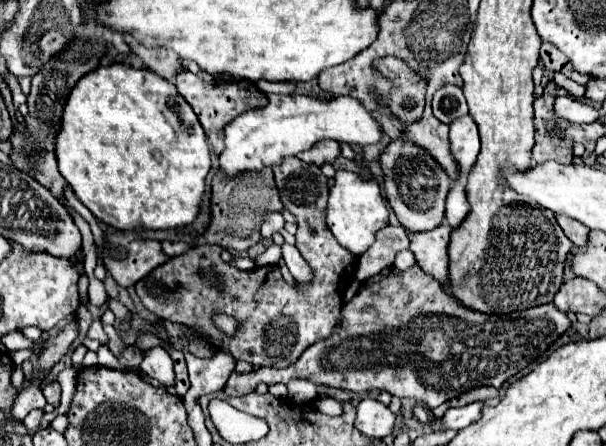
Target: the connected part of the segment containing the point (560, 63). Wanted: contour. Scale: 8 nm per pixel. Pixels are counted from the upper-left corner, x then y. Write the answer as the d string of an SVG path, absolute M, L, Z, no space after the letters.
M544 42L542 48L540 48L540 60L542 60L544 68L548 68L548 70L552 70L552 72L562 72L562 74L566 74L568 78L576 80L578 84L586 84L586 82L590 80L590 76L584 76L584 74L574 72L570 60L568 60L556 46L552 46L552 44L548 44L548 42Z

